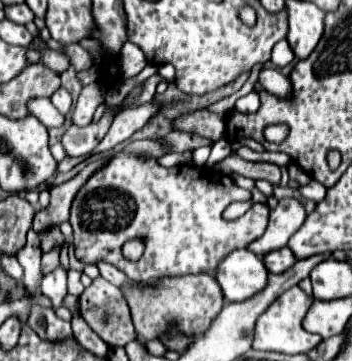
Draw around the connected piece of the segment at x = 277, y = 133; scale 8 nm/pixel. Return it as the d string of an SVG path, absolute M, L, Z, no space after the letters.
M285 124L270 125L264 131L265 138L270 142L280 143L289 132L289 127Z

